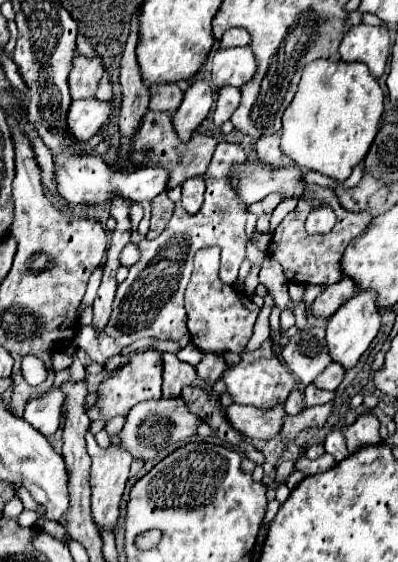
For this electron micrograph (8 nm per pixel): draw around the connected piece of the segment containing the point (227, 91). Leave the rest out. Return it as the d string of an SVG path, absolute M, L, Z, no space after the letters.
M224 86L218 90L218 96L216 96L216 106L214 106L214 124L216 126L222 126L226 120L230 120L232 112L238 108L238 102L240 102L240 90L234 88L234 86Z

